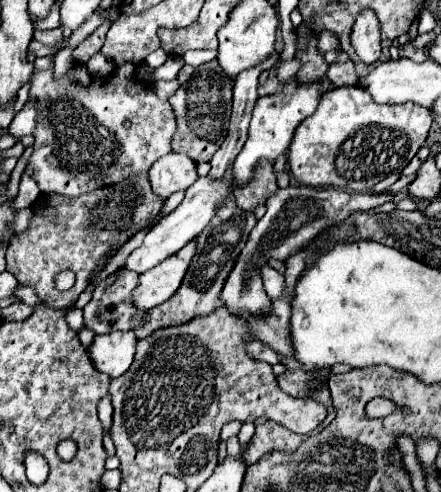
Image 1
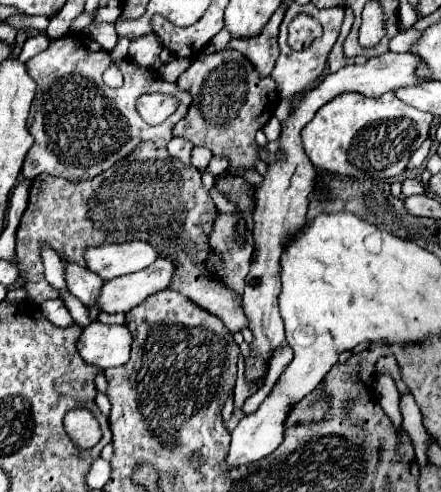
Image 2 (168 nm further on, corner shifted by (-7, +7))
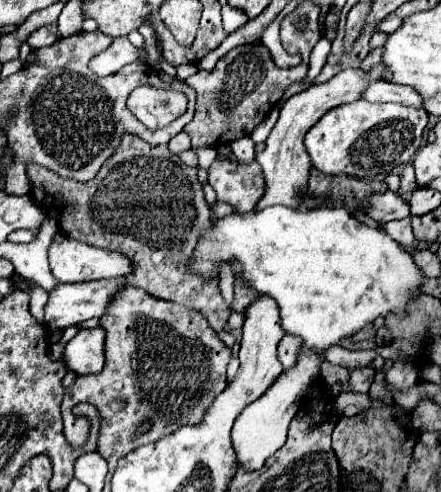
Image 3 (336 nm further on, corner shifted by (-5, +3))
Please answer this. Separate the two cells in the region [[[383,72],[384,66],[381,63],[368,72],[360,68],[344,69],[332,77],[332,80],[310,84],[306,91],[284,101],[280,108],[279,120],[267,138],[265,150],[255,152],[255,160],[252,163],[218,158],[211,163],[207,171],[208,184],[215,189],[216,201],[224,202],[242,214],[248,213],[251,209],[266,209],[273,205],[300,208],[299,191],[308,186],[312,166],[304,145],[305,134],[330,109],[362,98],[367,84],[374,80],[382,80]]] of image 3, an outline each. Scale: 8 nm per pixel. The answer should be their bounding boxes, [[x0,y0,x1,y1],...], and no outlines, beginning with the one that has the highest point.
[[255,63,384,210],[207,158,266,213]]

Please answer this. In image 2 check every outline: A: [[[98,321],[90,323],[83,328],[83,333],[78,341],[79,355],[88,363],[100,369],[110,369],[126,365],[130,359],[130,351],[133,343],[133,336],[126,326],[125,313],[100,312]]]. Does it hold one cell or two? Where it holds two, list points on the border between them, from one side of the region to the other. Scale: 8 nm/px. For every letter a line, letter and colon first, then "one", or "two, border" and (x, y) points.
A: two, border (98, 321), (104, 324), (125, 325)

